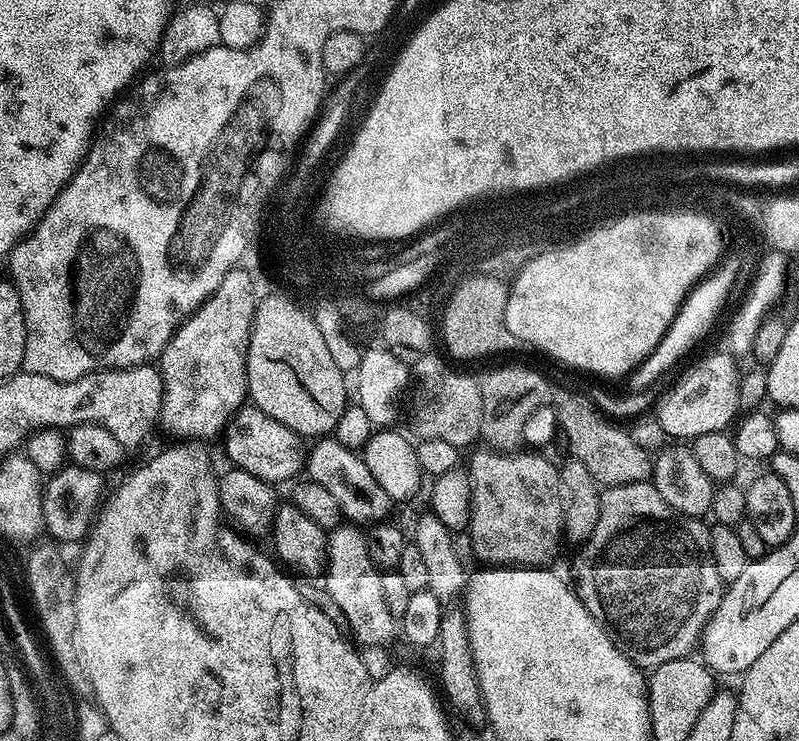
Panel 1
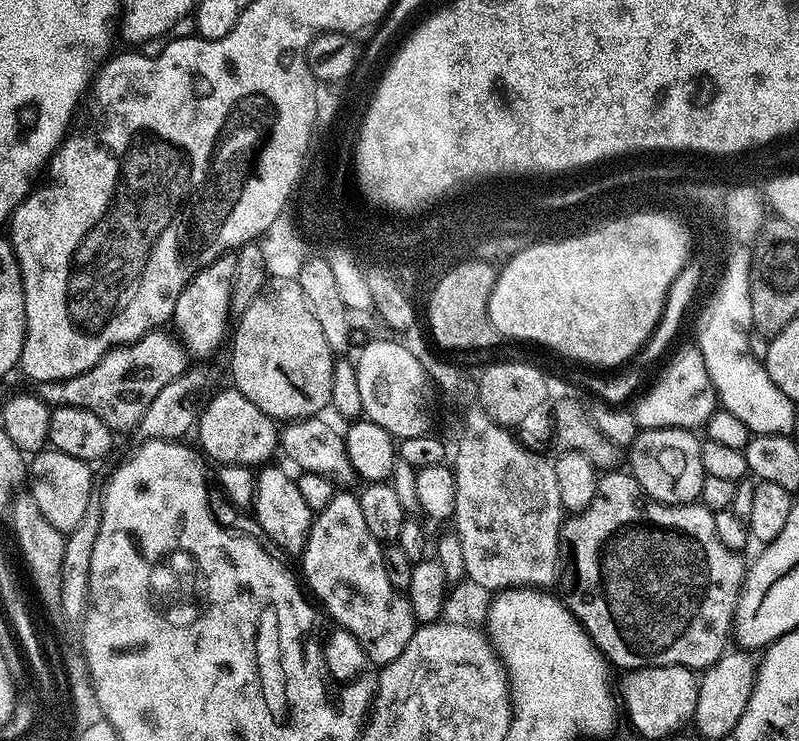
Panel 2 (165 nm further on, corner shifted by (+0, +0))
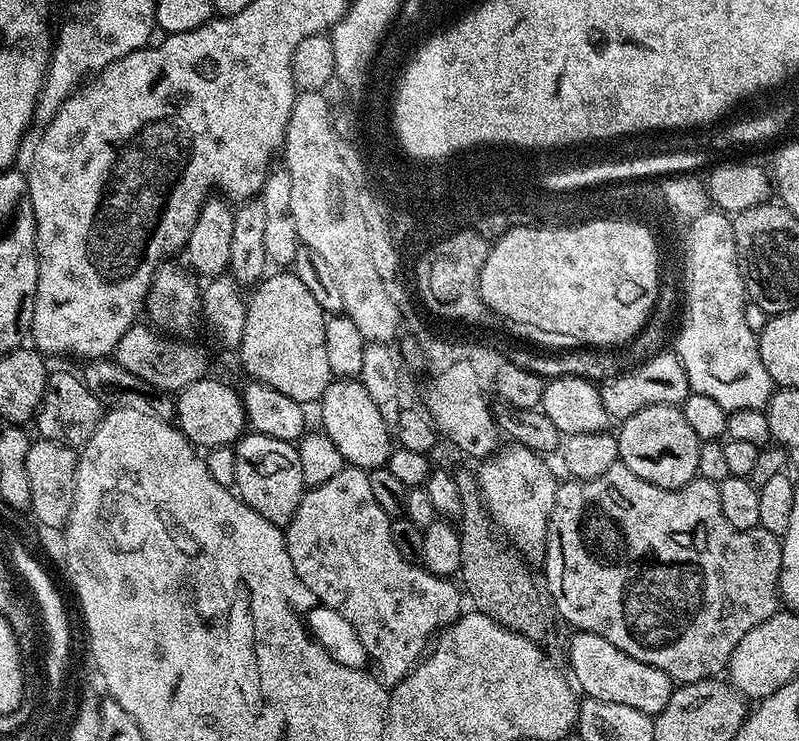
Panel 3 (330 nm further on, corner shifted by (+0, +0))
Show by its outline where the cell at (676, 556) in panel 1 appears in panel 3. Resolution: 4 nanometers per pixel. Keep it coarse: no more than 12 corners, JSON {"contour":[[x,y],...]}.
{"contour":[[714,482],[557,483],[546,596],[677,685],[778,610]]}

